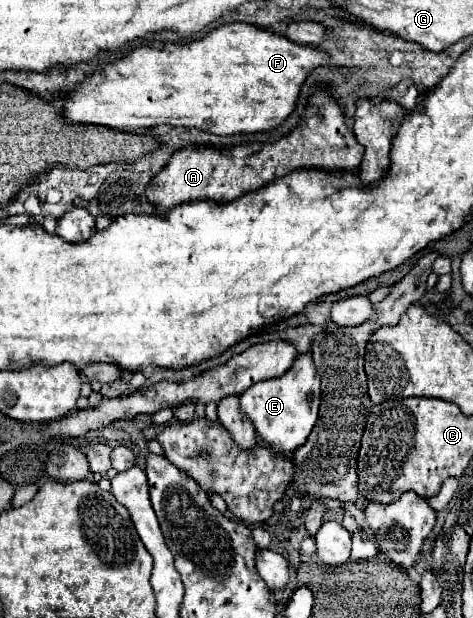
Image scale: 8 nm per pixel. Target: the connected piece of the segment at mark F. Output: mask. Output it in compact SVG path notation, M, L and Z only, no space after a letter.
M223 24L201 40L187 44L137 46L121 60L101 66L81 88L73 90L65 102L65 120L109 126L115 130L147 132L153 126L189 126L219 136L269 132L281 126L295 110L297 98L307 76L317 68L329 66L329 54L297 44L281 34L269 32L255 24Z

